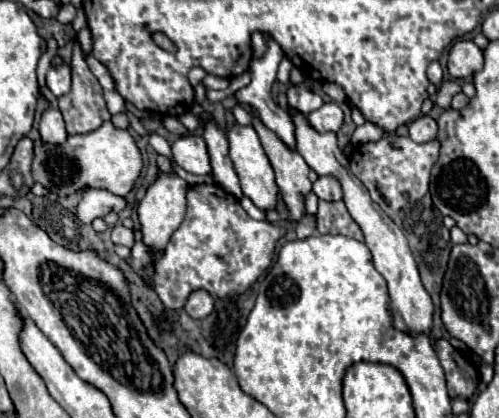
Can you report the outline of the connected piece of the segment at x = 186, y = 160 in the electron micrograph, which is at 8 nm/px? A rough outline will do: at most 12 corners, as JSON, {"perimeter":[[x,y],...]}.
{"perimeter":[[198,134],[172,144],[174,162],[190,174],[212,172],[208,148]]}

